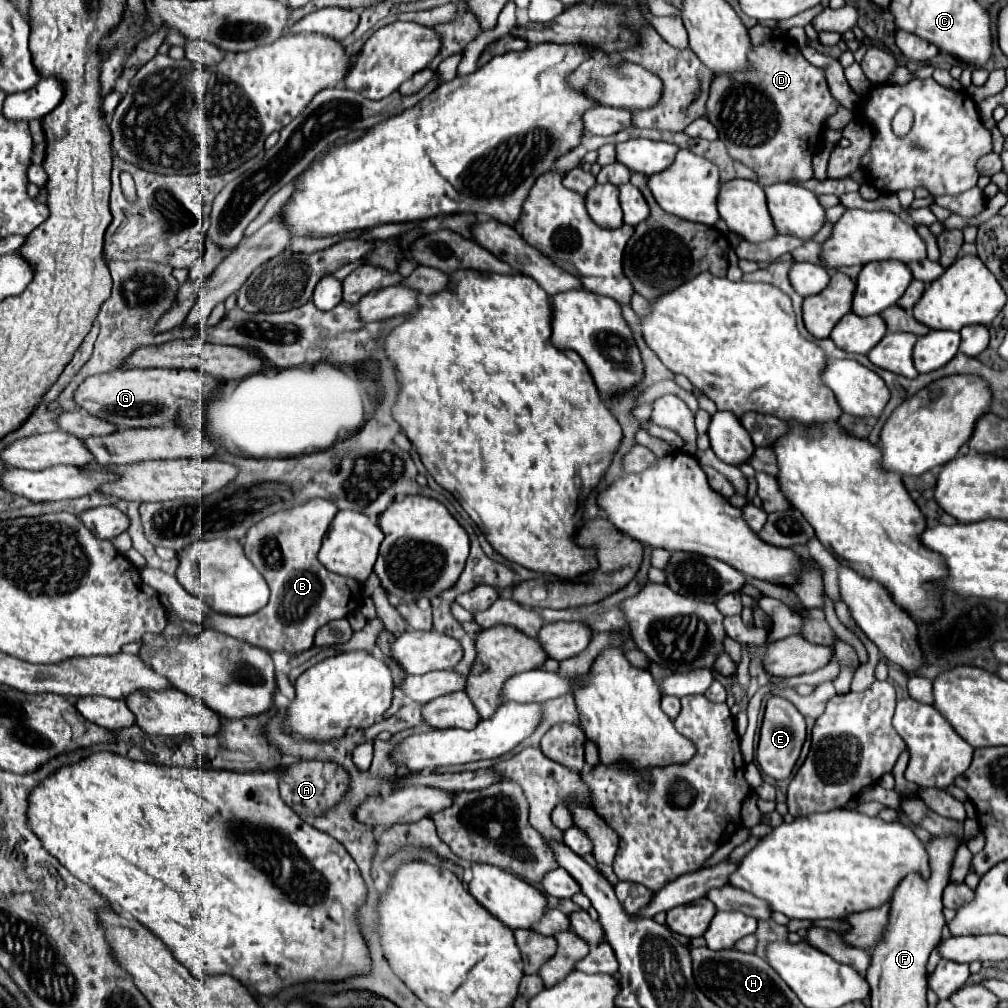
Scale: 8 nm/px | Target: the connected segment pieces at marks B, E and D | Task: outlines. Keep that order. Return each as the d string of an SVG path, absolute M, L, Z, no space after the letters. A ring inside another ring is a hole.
M312 499L312 501L306 501L304 505L296 505L296 509L284 509L280 513L274 513L272 517L264 517L264 521L258 521L256 525L252 525L244 537L244 553L246 557L252 561L252 565L264 575L264 579L268 581L270 585L270 601L264 609L260 609L258 613L254 615L246 615L246 617L230 617L230 615L220 615L218 611L210 609L208 613L208 629L214 629L214 631L220 631L220 633L226 633L226 635L232 635L236 639L244 639L260 649L266 649L266 651L286 651L290 655L294 653L302 653L306 649L310 649L314 645L314 635L316 631L328 623L328 621L334 621L334 619L344 619L354 607L356 607L356 597L358 593L354 591L352 587L352 579L348 577L342 577L342 575L336 575L336 573L330 573L318 559L316 559L316 553L320 551L320 543L322 543L322 537L324 533L328 531L334 515L338 513L336 505L328 499ZM268 539L274 539L280 547L280 553L282 553L282 563L278 569L272 569L270 565L266 565L264 557L262 557L262 549L264 549L264 543Z
M770 697L768 705L766 705L762 727L760 727L760 743L756 749L756 761L758 761L760 769L766 775L770 775L772 779L788 779L800 757L804 741L806 741L804 715L788 699Z
M774 35L762 45L752 47L750 67L746 71L714 75L706 101L706 119L718 129L718 137L724 141L728 155L754 169L758 181L766 187L780 181L812 179L812 157L820 149L822 125L836 109L838 101L828 91L824 71L804 59L792 37Z

